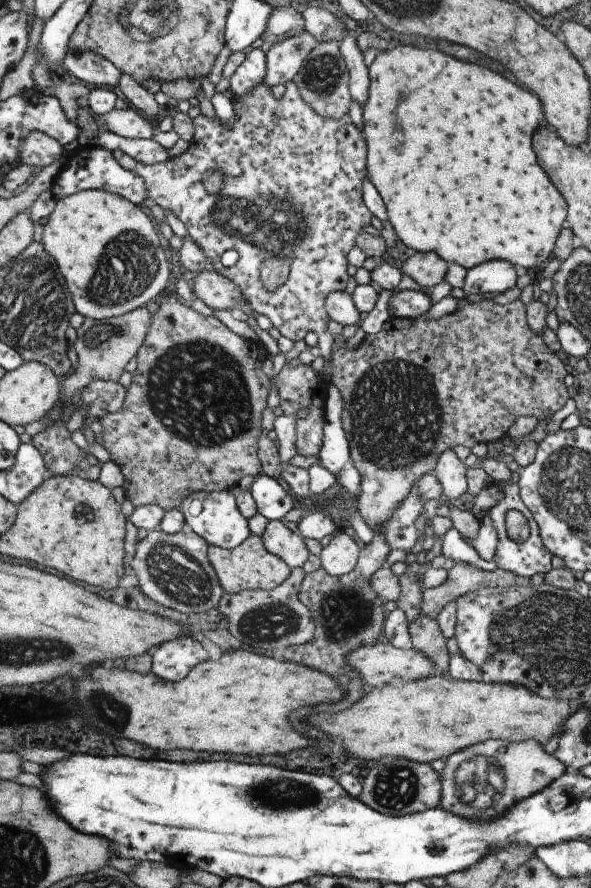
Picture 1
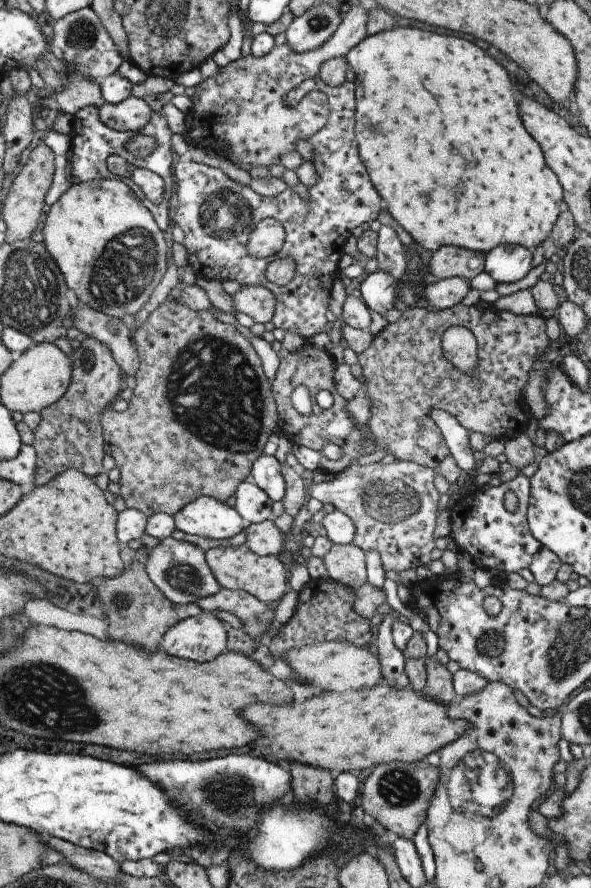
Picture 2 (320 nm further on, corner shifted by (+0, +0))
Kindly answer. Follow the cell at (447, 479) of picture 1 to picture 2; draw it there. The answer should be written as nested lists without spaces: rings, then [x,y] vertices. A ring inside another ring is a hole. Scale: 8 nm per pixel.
[[[441,409],[431,410],[430,417],[440,430],[448,454],[453,457],[455,464],[464,475],[468,475],[474,468],[471,455],[473,450],[468,441],[471,432],[463,428],[457,419]]]

